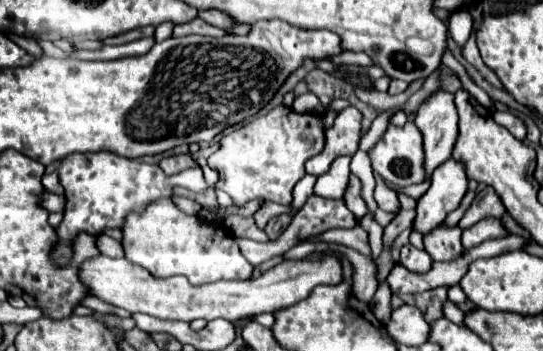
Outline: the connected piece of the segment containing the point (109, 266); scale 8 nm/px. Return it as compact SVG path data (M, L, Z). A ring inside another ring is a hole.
M311 254L305 260L283 260L275 268L261 274L257 280L235 280L235 282L213 282L203 286L193 286L183 276L157 278L139 264L133 264L125 258L113 260L107 256L91 258L81 266L79 278L91 290L93 296L105 300L107 304L119 306L131 314L143 312L159 320L215 320L223 318L235 322L239 318L251 318L261 312L275 312L287 308L311 294L317 284L335 284L341 278L341 266L335 256Z

